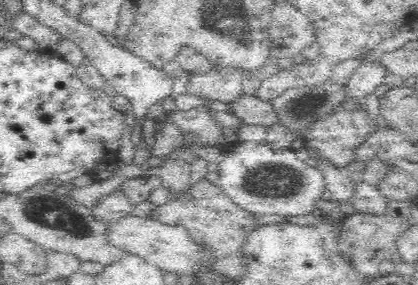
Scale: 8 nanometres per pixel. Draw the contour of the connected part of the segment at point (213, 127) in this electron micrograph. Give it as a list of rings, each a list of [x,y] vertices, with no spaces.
[[[207,105],[202,107],[197,107],[195,109],[187,110],[187,111],[174,111],[168,112],[170,113],[169,117],[166,117],[165,120],[167,122],[175,122],[179,124],[182,128],[185,128],[187,132],[189,132],[189,137],[187,140],[190,142],[186,142],[186,146],[191,143],[192,140],[199,140],[204,142],[206,146],[215,146],[214,141],[216,141],[221,136],[221,128],[214,122],[214,120],[210,119],[210,115],[206,113],[205,108]]]

